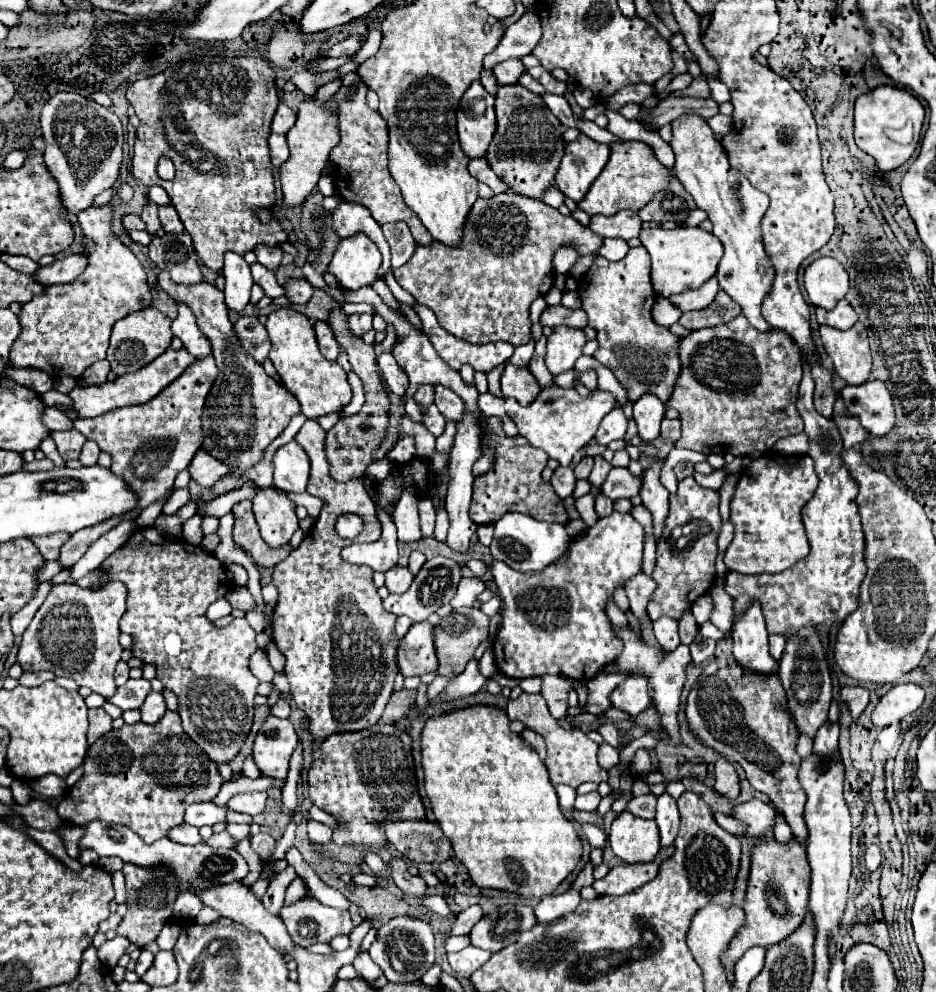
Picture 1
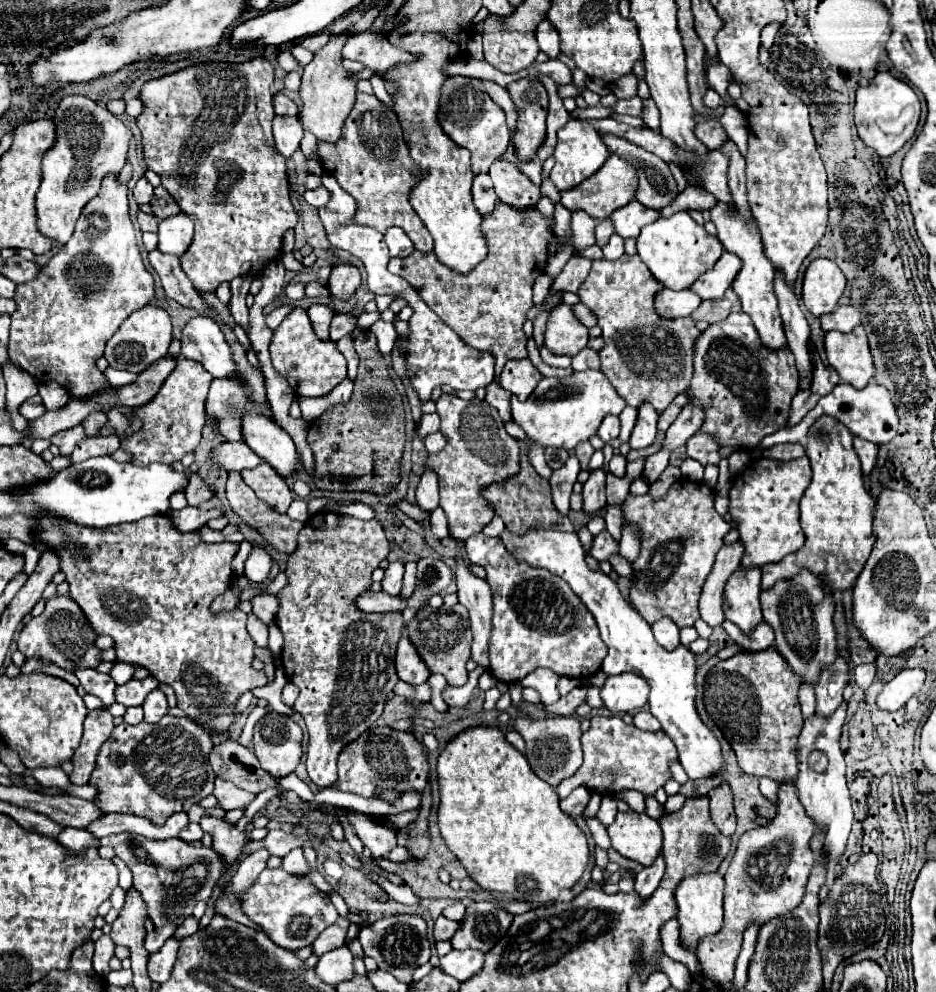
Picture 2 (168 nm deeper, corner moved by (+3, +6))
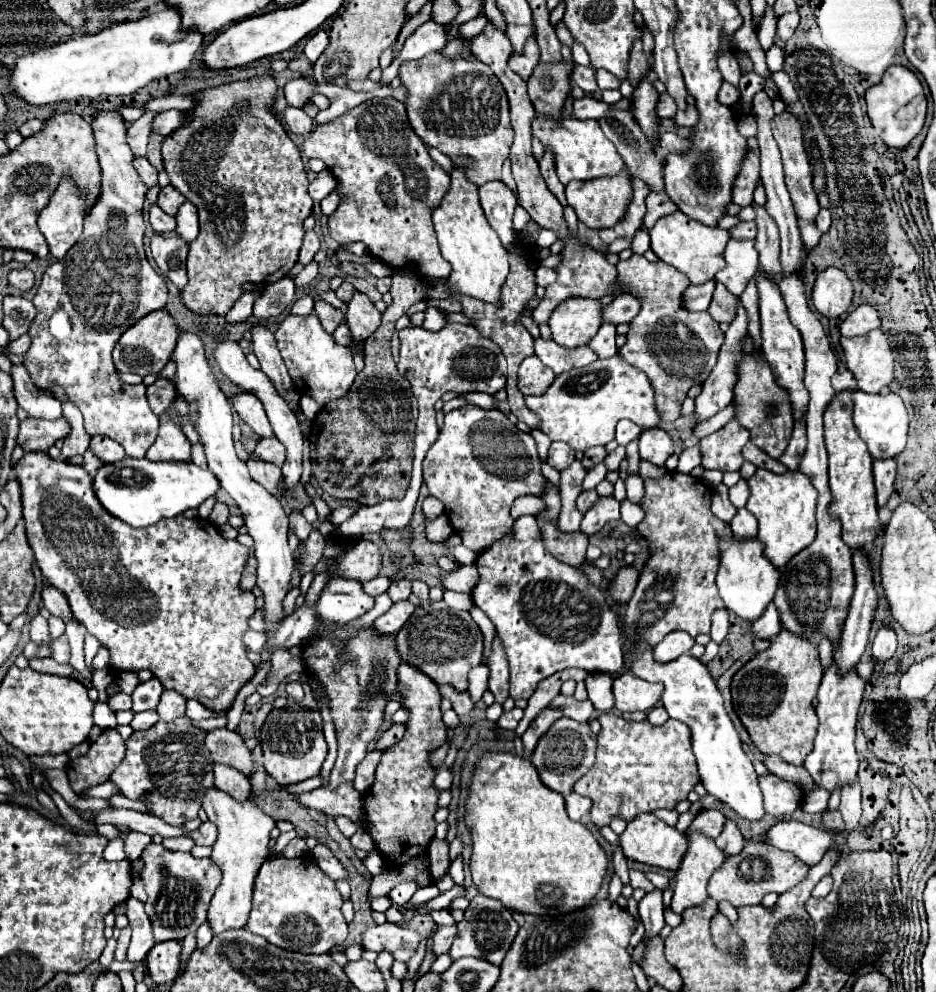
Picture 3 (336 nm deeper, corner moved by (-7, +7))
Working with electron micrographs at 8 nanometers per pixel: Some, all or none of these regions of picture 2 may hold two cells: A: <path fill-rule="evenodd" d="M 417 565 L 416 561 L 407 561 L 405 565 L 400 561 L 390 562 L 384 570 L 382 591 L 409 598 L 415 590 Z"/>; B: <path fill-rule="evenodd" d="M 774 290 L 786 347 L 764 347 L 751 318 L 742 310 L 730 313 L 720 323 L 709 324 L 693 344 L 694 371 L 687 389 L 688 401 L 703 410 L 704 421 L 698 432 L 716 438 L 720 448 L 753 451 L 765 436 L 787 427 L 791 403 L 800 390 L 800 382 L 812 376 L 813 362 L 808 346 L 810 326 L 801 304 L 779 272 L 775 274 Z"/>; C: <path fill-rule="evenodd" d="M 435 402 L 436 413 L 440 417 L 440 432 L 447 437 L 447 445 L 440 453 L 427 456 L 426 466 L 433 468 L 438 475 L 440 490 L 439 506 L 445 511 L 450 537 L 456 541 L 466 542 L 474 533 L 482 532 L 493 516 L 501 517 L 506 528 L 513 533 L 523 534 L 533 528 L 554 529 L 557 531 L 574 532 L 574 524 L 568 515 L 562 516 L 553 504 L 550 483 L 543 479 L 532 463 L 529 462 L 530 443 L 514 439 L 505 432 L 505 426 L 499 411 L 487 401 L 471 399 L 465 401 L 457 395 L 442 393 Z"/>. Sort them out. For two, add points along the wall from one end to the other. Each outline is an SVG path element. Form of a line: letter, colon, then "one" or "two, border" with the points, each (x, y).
A: two, border (404, 565), (403, 580), (400, 594)
B: two, border (787, 345), (794, 357), (795, 367), (801, 380)
C: two, border (516, 440), (519, 450), (517, 472), (500, 481), (486, 484), (479, 490), (494, 515)

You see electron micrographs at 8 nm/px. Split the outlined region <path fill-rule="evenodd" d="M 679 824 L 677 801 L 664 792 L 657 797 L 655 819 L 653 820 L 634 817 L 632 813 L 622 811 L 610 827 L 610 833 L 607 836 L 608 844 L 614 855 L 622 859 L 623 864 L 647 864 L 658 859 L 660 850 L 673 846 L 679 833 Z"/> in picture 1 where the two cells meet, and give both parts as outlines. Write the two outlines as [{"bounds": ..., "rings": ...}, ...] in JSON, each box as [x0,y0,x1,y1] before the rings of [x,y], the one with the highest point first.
[{"bounds":[653,792,680,849],"rings":[[[664,792],[657,797],[655,819],[653,820],[659,830],[661,849],[673,846],[679,833],[680,817],[677,801],[668,793]]]},{"bounds":[608,811,662,864],"rings":[[[622,811],[611,826],[608,844],[623,864],[647,864],[658,859],[662,849],[654,820],[641,819]]]}]

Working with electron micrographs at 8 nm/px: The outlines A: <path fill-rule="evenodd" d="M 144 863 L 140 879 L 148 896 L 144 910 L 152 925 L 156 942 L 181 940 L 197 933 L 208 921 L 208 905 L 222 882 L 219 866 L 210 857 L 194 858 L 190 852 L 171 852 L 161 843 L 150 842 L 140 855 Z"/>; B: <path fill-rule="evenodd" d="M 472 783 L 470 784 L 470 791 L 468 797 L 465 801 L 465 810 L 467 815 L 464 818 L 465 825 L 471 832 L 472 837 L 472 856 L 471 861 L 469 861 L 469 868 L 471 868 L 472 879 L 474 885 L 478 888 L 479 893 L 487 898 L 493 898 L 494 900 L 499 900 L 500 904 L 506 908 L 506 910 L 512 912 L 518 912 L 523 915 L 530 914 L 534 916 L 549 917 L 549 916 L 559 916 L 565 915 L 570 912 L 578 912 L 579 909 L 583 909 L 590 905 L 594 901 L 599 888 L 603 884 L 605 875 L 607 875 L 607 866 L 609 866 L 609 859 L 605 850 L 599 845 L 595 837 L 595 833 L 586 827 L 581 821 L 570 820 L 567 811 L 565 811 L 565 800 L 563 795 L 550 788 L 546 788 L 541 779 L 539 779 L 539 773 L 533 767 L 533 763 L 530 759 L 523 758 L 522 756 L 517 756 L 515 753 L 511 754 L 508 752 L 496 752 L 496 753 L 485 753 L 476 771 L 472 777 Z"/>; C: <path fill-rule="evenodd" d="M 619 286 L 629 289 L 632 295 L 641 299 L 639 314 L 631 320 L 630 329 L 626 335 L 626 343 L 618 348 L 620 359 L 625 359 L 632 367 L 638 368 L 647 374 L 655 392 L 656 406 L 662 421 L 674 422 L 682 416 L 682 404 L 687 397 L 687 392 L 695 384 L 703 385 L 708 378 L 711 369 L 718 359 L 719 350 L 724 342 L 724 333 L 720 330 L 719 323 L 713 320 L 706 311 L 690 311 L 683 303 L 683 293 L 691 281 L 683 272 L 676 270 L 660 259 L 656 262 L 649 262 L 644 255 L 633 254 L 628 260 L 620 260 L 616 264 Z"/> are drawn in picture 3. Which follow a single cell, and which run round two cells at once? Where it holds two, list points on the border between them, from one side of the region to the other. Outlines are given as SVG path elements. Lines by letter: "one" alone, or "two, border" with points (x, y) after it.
A: one
B: one
C: one

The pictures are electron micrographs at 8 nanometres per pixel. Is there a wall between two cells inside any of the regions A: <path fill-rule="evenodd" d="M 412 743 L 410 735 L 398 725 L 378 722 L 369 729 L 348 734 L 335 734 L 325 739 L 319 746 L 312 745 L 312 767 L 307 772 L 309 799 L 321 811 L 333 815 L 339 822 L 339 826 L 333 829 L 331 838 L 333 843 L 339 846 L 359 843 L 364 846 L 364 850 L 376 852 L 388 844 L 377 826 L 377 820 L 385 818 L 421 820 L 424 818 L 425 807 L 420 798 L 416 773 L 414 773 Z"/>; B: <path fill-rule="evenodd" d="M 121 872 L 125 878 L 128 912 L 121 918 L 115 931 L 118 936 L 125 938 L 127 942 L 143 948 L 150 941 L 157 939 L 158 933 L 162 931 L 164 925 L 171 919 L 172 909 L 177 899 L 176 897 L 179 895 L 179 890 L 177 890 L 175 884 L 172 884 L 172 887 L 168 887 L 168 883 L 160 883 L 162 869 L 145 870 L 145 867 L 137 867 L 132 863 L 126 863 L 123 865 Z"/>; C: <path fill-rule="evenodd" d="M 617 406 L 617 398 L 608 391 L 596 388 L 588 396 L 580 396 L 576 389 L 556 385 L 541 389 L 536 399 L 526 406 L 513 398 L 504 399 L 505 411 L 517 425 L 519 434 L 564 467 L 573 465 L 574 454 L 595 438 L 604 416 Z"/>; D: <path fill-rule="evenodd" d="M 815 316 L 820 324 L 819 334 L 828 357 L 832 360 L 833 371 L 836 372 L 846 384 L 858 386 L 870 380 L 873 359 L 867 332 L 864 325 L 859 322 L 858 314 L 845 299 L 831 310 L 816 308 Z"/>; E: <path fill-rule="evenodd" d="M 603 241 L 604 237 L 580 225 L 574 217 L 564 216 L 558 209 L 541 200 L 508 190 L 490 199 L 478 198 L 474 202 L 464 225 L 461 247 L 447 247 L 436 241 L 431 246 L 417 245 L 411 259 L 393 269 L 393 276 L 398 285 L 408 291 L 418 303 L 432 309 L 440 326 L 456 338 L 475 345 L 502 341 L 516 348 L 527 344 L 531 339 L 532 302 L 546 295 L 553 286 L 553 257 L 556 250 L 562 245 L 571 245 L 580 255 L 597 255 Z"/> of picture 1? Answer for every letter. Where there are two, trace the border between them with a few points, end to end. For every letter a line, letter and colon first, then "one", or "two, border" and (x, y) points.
A: one
B: one
C: one
D: two, border (858, 322), (845, 330), (825, 324), (820, 326)
E: one

